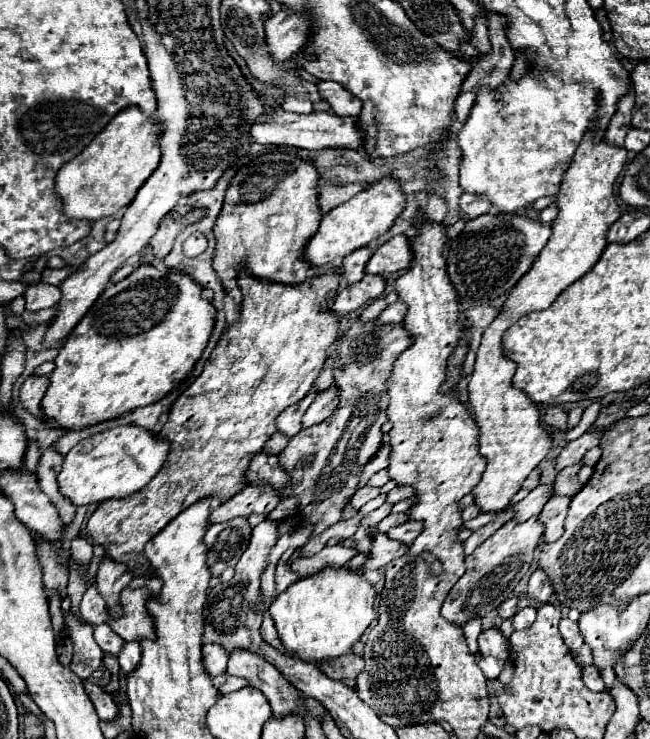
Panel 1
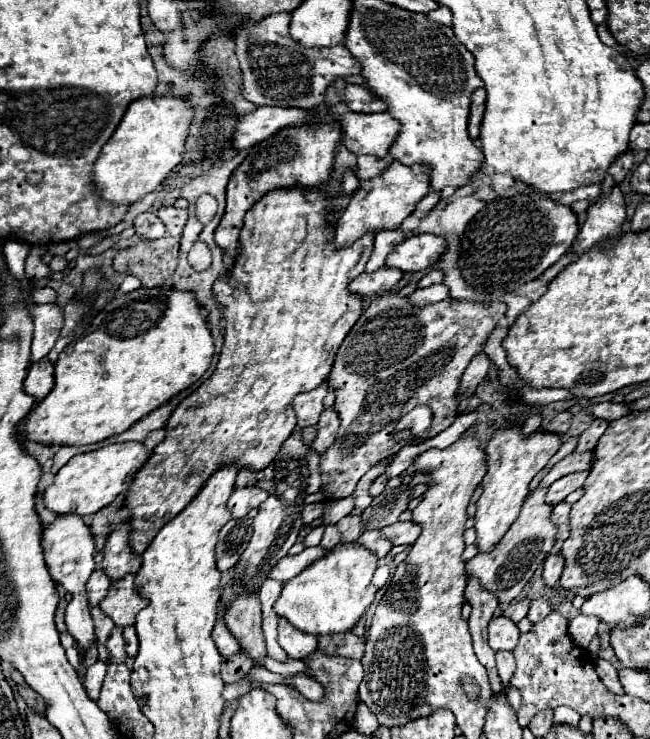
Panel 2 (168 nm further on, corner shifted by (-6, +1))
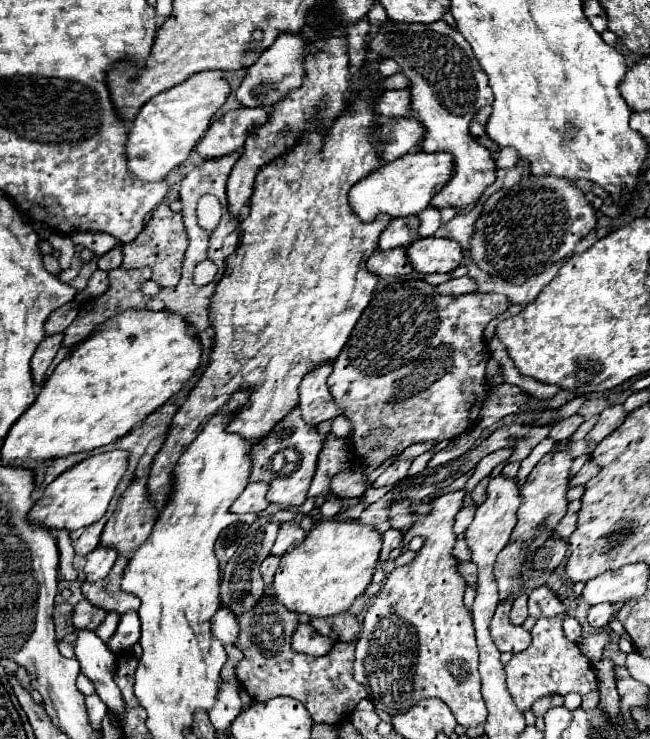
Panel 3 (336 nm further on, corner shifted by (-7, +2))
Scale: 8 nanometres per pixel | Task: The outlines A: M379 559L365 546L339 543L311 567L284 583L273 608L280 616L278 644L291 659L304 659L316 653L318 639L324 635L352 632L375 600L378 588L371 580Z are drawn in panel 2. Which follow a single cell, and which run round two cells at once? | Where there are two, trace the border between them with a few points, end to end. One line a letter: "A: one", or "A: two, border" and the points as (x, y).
A: two, border (280, 617), (282, 616), (286, 619), (297, 630), (315, 635), (318, 638)

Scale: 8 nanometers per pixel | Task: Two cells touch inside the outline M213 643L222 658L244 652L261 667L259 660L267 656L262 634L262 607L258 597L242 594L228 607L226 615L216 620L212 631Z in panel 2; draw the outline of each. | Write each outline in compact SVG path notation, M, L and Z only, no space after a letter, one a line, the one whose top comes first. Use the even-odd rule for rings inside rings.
M242 594L228 607L222 616L227 629L239 643L240 651L261 667L259 660L267 656L262 634L262 607L258 597Z
M223 617L216 620L212 631L213 643L217 645L219 654L222 658L229 658L240 652L239 643L235 641L234 636L228 631Z

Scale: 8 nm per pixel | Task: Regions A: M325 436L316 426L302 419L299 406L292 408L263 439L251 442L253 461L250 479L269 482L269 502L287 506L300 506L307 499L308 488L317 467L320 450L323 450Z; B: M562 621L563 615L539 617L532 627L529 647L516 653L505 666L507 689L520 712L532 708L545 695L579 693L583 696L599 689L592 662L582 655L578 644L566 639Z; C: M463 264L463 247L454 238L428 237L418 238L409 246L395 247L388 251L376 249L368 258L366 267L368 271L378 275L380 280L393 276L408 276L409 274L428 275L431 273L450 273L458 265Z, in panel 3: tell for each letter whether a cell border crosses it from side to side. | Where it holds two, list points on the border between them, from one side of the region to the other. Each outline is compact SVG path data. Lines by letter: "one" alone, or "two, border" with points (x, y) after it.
A: one
B: one
C: two, border (407, 246), (406, 256), (412, 265), (414, 273)

